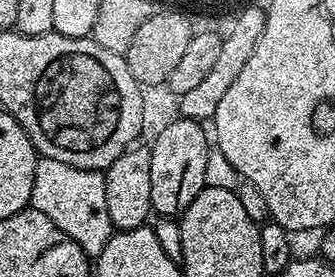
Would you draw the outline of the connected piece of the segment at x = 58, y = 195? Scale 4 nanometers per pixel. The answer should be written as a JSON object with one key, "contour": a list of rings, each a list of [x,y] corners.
{"contour":[[[50,157],[38,158],[30,208],[43,212],[64,234],[96,259],[115,230],[107,210],[106,181],[98,170],[71,167]]]}

